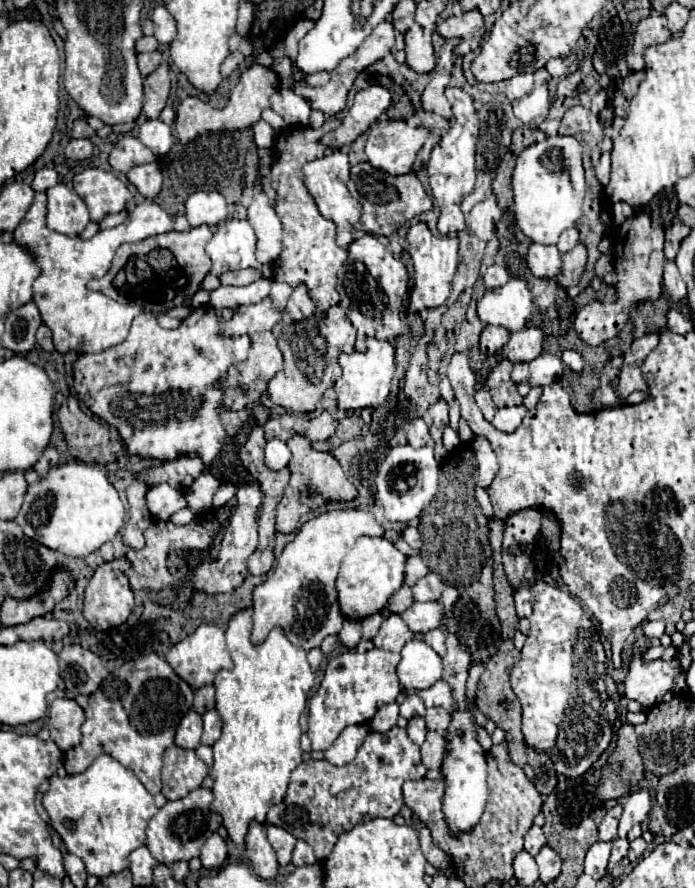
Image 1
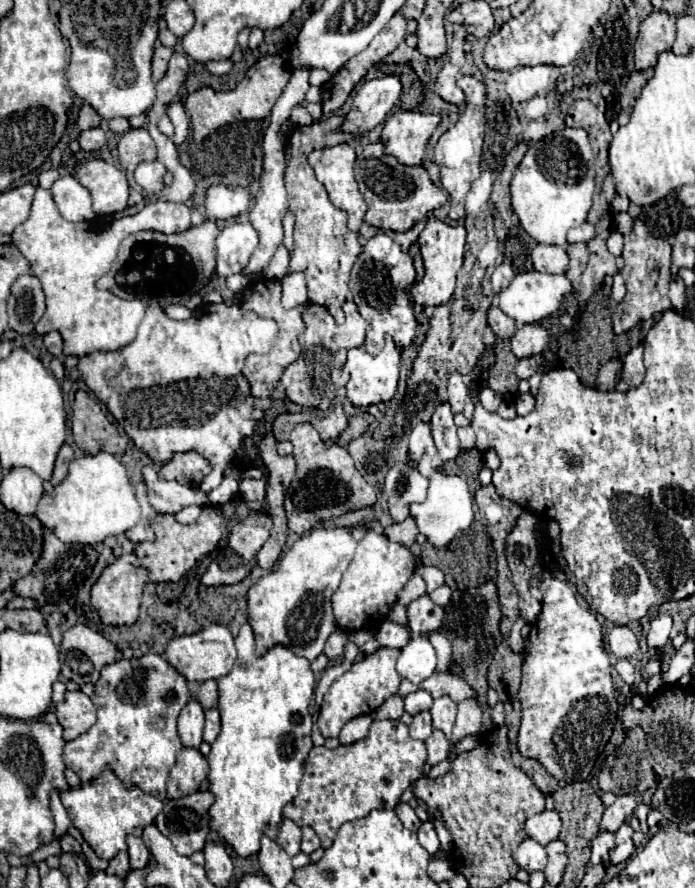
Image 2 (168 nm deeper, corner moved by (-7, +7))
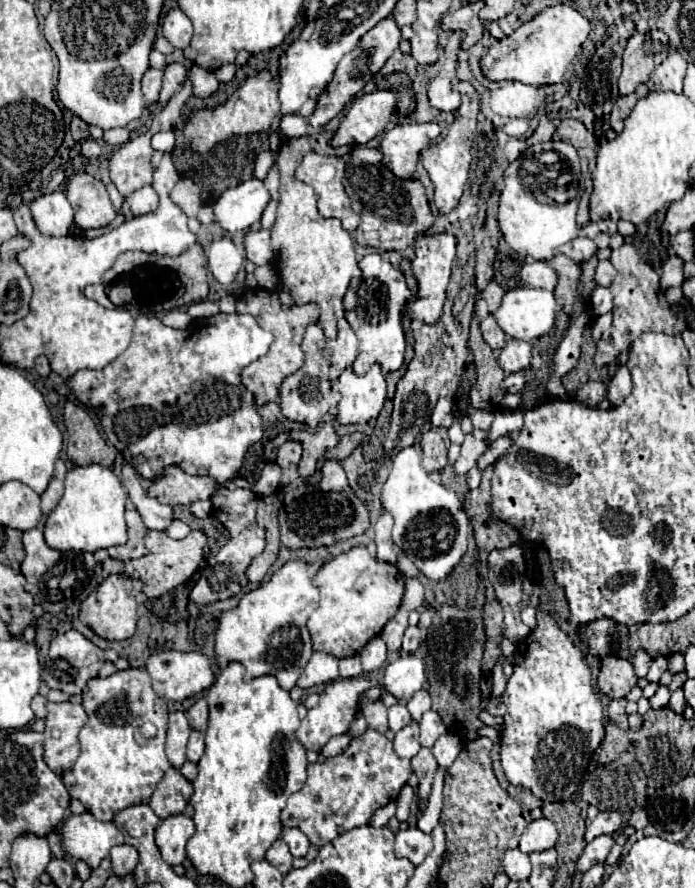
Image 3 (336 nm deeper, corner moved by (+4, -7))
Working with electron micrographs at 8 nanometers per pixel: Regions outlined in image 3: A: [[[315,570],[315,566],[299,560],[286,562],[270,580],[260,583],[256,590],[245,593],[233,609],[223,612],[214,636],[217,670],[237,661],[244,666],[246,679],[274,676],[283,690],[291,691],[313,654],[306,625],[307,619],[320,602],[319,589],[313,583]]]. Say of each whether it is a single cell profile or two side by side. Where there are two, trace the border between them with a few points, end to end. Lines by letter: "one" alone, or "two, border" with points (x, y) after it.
A: one

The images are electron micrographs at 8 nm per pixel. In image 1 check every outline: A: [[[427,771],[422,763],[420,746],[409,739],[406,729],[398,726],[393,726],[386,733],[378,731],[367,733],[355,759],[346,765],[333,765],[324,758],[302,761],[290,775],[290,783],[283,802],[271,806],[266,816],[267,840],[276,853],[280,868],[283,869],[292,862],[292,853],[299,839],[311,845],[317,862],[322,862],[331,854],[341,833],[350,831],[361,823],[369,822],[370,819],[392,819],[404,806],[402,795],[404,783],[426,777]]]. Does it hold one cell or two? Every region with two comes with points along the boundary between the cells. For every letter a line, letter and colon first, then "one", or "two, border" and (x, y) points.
A: two, border (268, 825), (275, 824), (281, 826), (297, 839)

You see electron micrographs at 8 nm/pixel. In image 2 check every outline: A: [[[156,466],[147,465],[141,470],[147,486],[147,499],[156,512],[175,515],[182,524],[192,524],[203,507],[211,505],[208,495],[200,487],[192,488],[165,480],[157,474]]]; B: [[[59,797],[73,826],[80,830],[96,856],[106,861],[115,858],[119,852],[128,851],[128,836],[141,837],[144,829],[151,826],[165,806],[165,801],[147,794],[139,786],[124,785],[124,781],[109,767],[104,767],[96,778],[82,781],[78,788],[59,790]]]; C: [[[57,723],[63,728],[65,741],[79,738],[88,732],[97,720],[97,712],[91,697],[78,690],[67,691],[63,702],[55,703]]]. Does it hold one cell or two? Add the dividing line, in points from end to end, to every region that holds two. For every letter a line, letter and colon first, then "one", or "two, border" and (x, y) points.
A: two, border (202, 507), (195, 504), (186, 505), (174, 514)
B: one
C: one

